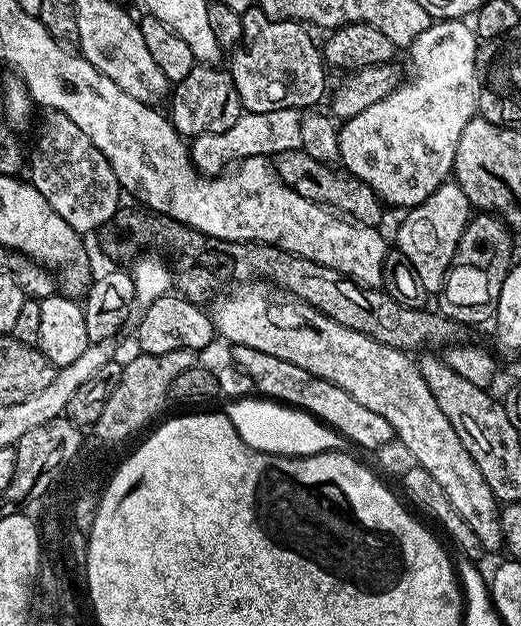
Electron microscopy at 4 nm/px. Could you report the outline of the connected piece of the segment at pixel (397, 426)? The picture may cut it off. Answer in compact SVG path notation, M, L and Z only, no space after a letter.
M257 279L251 283L245 283L233 288L229 293L232 293L229 297L217 296L211 302L213 305L210 305L212 324L216 326L217 334L221 338L225 337L228 340L227 344L229 346L254 347L254 351L266 351L266 355L278 355L278 359L286 359L286 363L294 363L294 367L302 367L302 371L310 371L310 375L318 375L318 379L326 379L338 387L342 387L342 391L346 391L346 395L354 395L354 399L358 399L358 403L362 403L362 407L370 407L370 411L382 415L382 419L386 419L386 423L390 423L394 437L401 440L407 446L407 449L411 450L417 465L421 465L423 469L430 471L430 475L434 475L434 479L438 479L438 484L442 486L442 491L446 491L446 499L450 499L454 511L458 511L458 515L462 515L462 519L468 524L470 531L474 531L474 535L478 535L478 543L482 543L485 551L492 551L492 549L496 548L499 550L501 548L500 509L498 508L495 495L490 491L490 483L486 483L486 479L482 479L482 471L478 471L478 463L474 463L474 459L470 459L470 451L466 451L466 447L462 447L462 439L458 439L458 431L454 431L454 427L450 427L450 419L446 419L446 415L442 415L442 407L438 407L438 402L434 400L434 395L430 395L430 387L426 383L426 379L422 379L419 364L415 360L411 361L408 358L411 356L405 350L386 347L358 331L350 331L350 327L342 327L342 323L334 323L334 319L330 319L326 315L322 315L322 311L310 307L310 303L290 295L284 289L277 287L277 285L268 284L267 281Z

